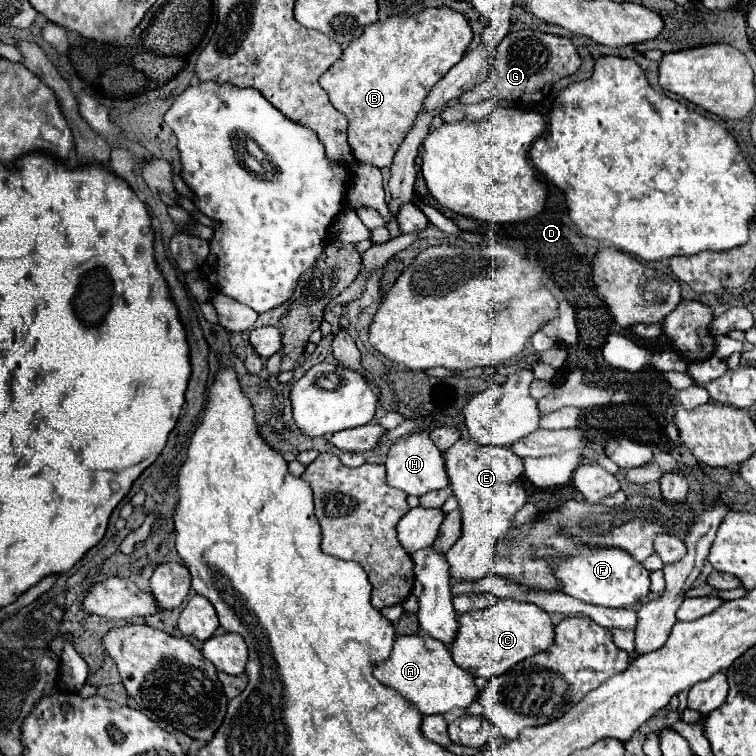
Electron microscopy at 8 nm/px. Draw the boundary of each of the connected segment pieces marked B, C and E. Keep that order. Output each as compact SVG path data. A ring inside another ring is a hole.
M426 8L414 16L388 16L384 22L366 26L364 34L342 50L340 60L336 60L330 70L320 76L320 86L328 92L332 106L348 116L348 142L354 148L356 160L376 168L392 164L396 150L414 126L418 114L424 110L428 90L432 90L450 66L460 62L470 42L472 28L460 12L450 8Z
M498 600L484 610L474 610L474 612L466 612L466 614L458 616L458 622L460 622L458 634L450 646L452 658L454 658L456 666L460 666L464 670L472 670L474 676L484 678L484 680L490 680L494 676L508 672L514 664L522 662L524 658L530 658L532 654L538 654L540 650L548 650L548 646L552 646L552 642L554 642L554 624L552 624L550 616L544 610L540 610L536 604L528 604L528 602Z
M460 438L448 452L444 452L444 462L446 462L446 474L450 478L452 494L458 500L458 510L462 514L462 536L458 542L446 552L446 562L450 566L450 578L454 580L482 580L490 570L492 570L492 556L490 550L494 544L508 534L508 528L512 524L514 514L526 504L526 492L520 482L520 474L524 472L522 460L510 450L502 446L476 446L470 438Z

